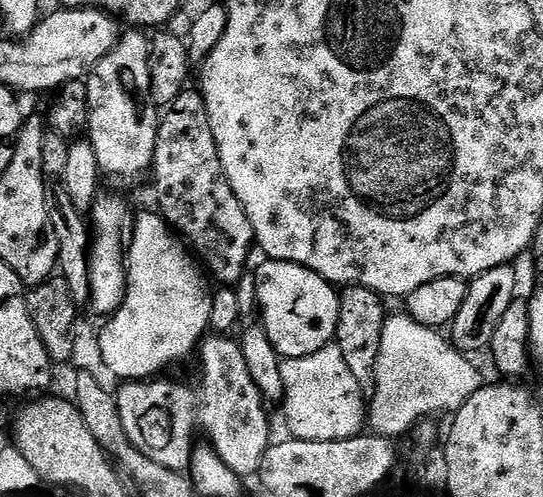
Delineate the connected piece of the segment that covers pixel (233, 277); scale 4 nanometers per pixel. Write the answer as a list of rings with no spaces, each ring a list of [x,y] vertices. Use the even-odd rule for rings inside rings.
[[[200,90],[179,93],[160,116],[151,179],[152,175],[162,218],[192,248],[204,270],[214,280],[217,278],[218,284],[236,285],[247,272],[245,262],[255,251],[255,240],[251,221],[247,221],[247,213],[239,205],[227,173],[223,173],[215,133],[211,133],[207,105]]]

